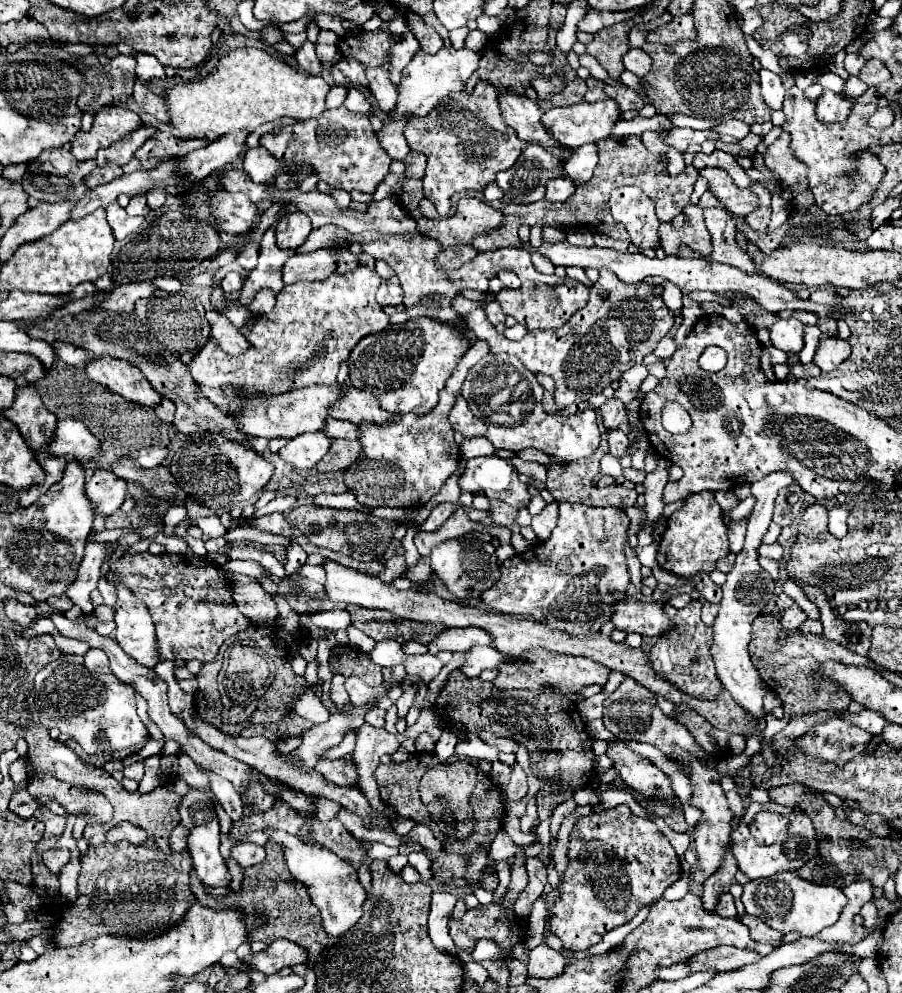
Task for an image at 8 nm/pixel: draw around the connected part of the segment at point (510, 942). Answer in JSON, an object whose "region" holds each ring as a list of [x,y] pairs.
{"region":[[[496,903],[478,905],[476,909],[468,909],[466,915],[460,921],[450,921],[450,937],[456,943],[456,947],[472,951],[476,941],[482,939],[482,937],[496,941],[504,949],[510,949],[518,943],[524,943],[524,925],[520,925],[514,915],[504,915],[502,911],[504,911],[502,903],[498,903],[498,905]]]}

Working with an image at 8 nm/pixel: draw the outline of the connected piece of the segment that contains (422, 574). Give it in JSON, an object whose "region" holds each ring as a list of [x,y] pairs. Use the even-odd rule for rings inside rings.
{"region":[[[420,557],[418,565],[412,567],[410,571],[406,571],[406,577],[408,577],[414,585],[420,585],[422,591],[428,591],[426,581],[430,581],[430,573],[432,573],[432,569],[430,569],[430,565],[428,565],[428,559],[426,559],[426,557]]]}

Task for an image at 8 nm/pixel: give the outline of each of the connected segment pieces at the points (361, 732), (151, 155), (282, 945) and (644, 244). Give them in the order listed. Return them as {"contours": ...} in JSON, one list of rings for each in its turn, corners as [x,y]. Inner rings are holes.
{"contours":[[[[364,723],[356,731],[356,749],[354,749],[352,757],[358,763],[356,765],[358,767],[358,789],[366,795],[370,807],[374,807],[374,815],[370,815],[370,819],[362,819],[364,829],[374,829],[374,821],[378,821],[382,817],[386,821],[394,819],[394,815],[386,811],[386,807],[380,799],[374,771],[380,765],[380,757],[382,755],[392,755],[406,737],[416,739],[414,725],[408,727],[404,733],[396,733],[396,735],[388,733],[386,729],[370,727],[368,723]]],[[[164,131],[164,133],[156,133],[150,139],[146,139],[146,143],[134,153],[134,157],[142,163],[144,169],[152,169],[162,159],[186,155],[186,153],[206,147],[206,145],[208,145],[206,139],[180,139],[180,137],[172,135],[170,131]]],[[[276,939],[264,951],[246,955],[244,959],[240,959],[240,963],[248,965],[250,969],[260,971],[262,975],[272,975],[274,971],[278,973],[282,967],[306,963],[306,951],[292,941]]],[[[620,187],[612,195],[624,195],[610,199],[614,219],[624,223],[632,243],[642,249],[654,249],[658,243],[658,223],[654,213],[654,201],[648,199],[638,187]]]]}

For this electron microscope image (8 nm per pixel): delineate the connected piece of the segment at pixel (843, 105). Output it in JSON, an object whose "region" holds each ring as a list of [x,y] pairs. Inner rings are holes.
{"region":[[[824,91],[824,95],[816,101],[816,115],[824,123],[840,123],[850,115],[852,103],[834,91]]]}

